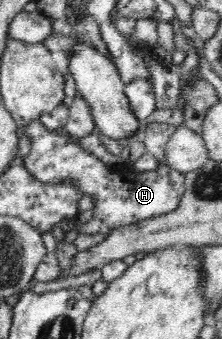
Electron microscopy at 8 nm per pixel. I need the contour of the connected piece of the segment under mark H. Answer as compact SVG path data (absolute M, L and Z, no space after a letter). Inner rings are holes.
M38 119L22 124L23 134L30 139L30 151L23 160L23 166L34 179L50 185L70 183L80 191L80 198L90 196L94 199L89 215L100 220L103 228L111 230L126 225L136 224L141 220L153 219L172 212L181 201L185 191L185 173L174 170L170 165L160 165L155 171L136 172L125 167L115 167L102 163L94 153L85 150L78 140L65 132L51 131Z

